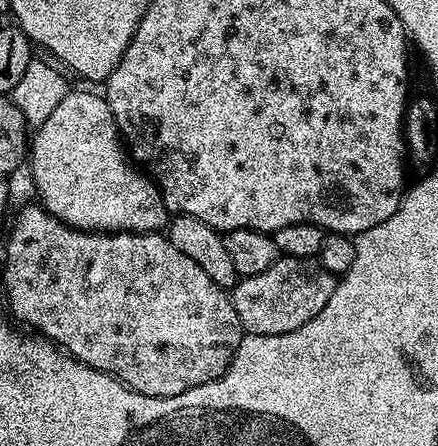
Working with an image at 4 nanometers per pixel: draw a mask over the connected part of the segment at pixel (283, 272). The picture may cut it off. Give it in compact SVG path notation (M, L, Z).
M281 255L263 273L238 278L231 288L233 308L239 317L242 328L250 335L278 335L291 333L331 301L331 293L337 288L337 279L316 259L300 259Z

